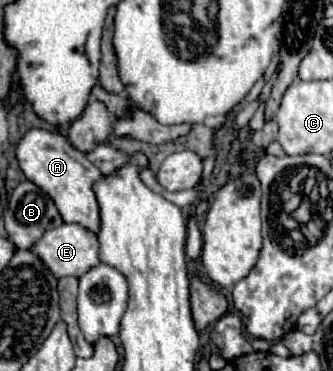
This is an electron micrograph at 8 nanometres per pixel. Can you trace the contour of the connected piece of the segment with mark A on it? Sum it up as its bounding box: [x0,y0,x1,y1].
[16,129,102,233]

